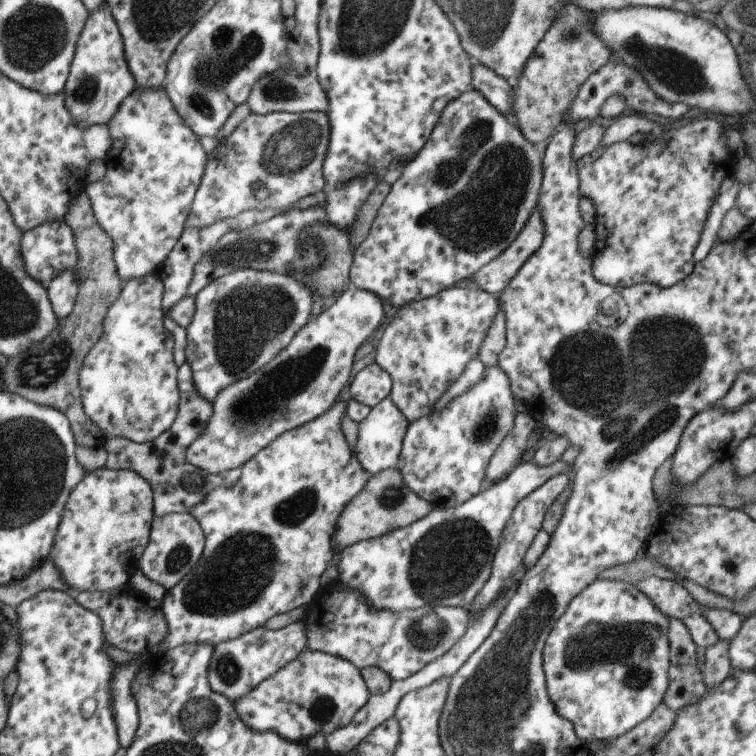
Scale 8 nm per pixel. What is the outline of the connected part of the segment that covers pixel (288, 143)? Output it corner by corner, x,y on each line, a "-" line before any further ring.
278,111
265,115
251,112
229,137
207,153
209,159
190,214
185,220
185,228
204,228
254,208
287,208
305,196
323,193
327,184
323,175
323,164
329,147
330,131
329,118
325,112

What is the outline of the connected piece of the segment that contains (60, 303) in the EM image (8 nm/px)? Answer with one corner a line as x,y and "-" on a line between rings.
68,269
66,271
62,271
62,276
57,275
48,284
48,293
49,299
52,301
52,305
54,308
54,312
57,313
58,319
66,319
73,312
73,304
77,299
78,294
78,283
75,282
75,278
80,276
80,273
75,275
74,270

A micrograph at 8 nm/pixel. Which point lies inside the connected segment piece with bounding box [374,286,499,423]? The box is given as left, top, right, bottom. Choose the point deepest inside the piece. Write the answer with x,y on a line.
426,346

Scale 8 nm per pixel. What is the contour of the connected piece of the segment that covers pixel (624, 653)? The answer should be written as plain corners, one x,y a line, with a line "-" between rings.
596,579
583,588
571,601
566,612
556,621
546,638
543,648
543,671
546,679
547,693
554,703
557,713
567,718
573,725
578,739
586,743
604,742
626,734
637,724
645,721
660,704
668,686
668,667
670,666
670,647
667,639
669,620
665,614
640,589
626,581

